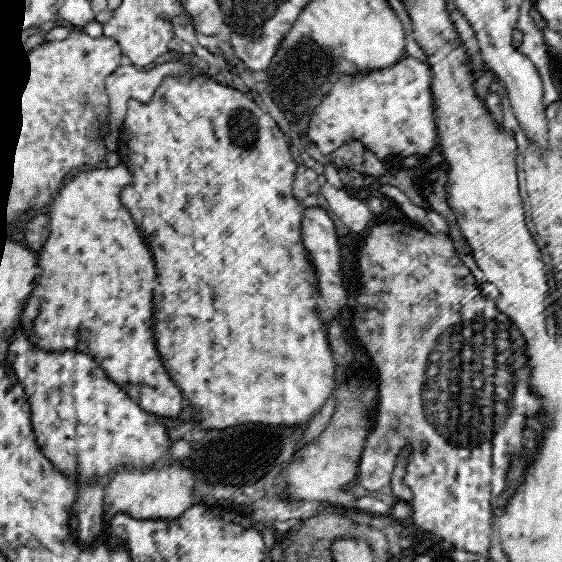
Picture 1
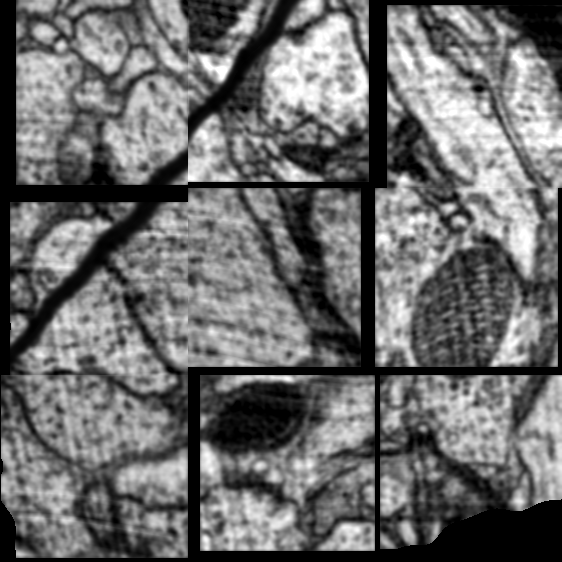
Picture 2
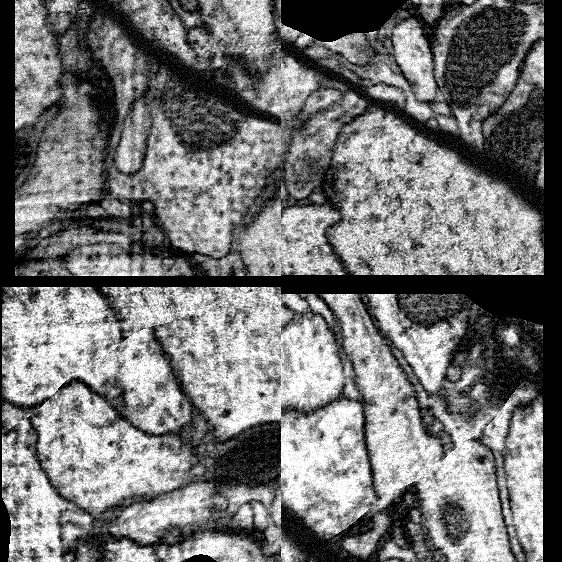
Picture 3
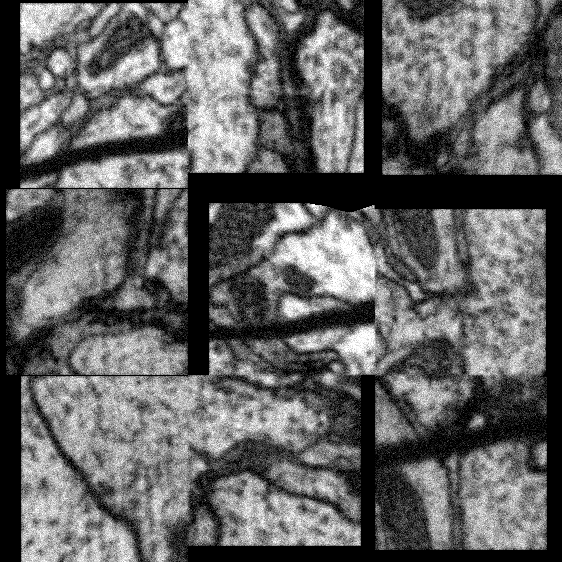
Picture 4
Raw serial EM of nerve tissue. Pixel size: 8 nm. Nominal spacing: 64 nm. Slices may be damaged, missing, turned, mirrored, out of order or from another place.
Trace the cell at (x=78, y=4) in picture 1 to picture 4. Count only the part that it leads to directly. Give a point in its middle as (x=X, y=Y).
(x=59, y=62)

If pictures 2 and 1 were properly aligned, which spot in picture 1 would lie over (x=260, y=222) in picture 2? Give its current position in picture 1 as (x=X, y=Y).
(x=312, y=258)

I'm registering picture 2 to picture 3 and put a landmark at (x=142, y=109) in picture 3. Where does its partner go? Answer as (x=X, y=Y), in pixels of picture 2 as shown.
(x=398, y=359)

